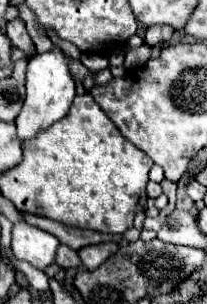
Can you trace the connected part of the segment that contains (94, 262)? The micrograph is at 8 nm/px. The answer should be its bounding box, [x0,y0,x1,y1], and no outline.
[77,242,119,270]

